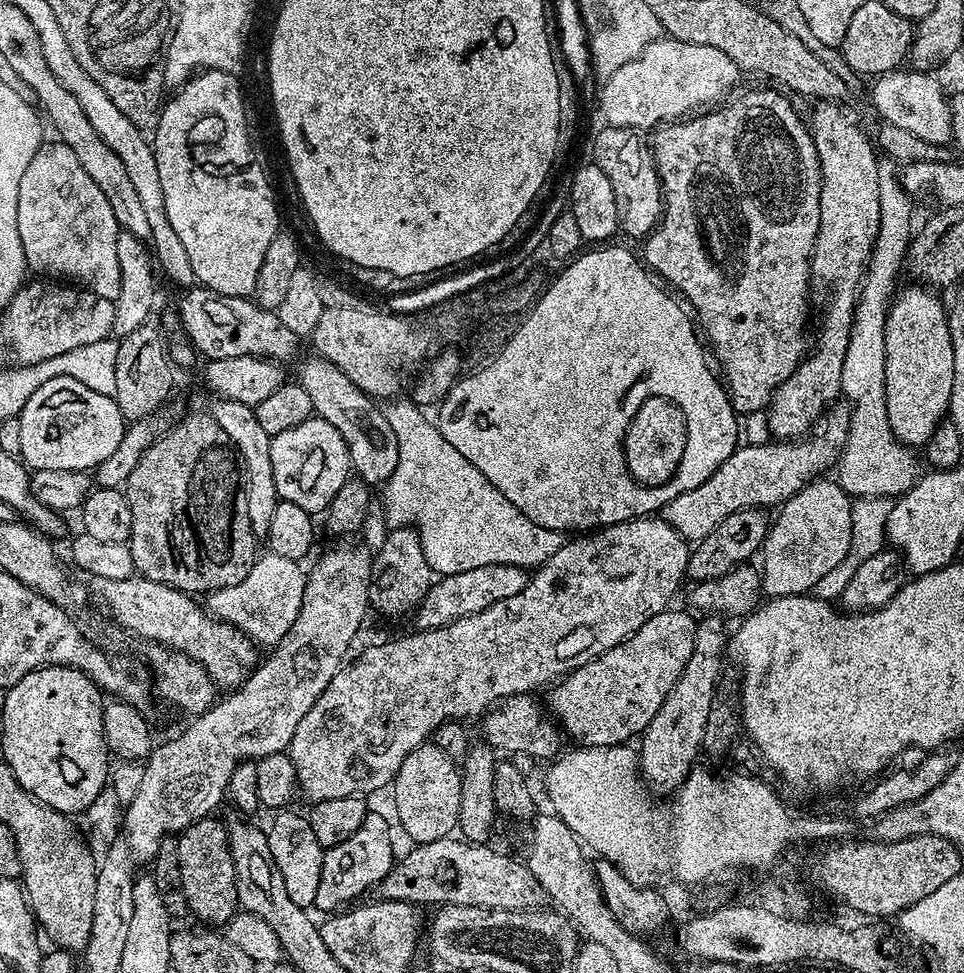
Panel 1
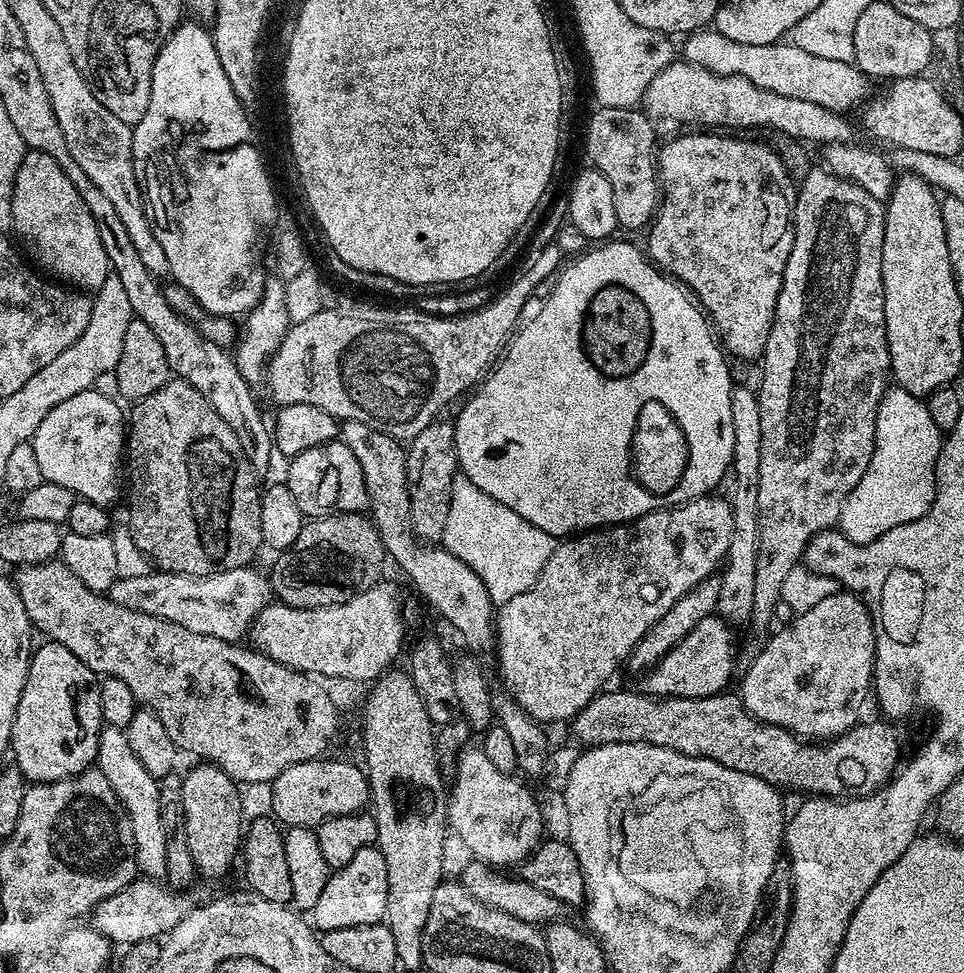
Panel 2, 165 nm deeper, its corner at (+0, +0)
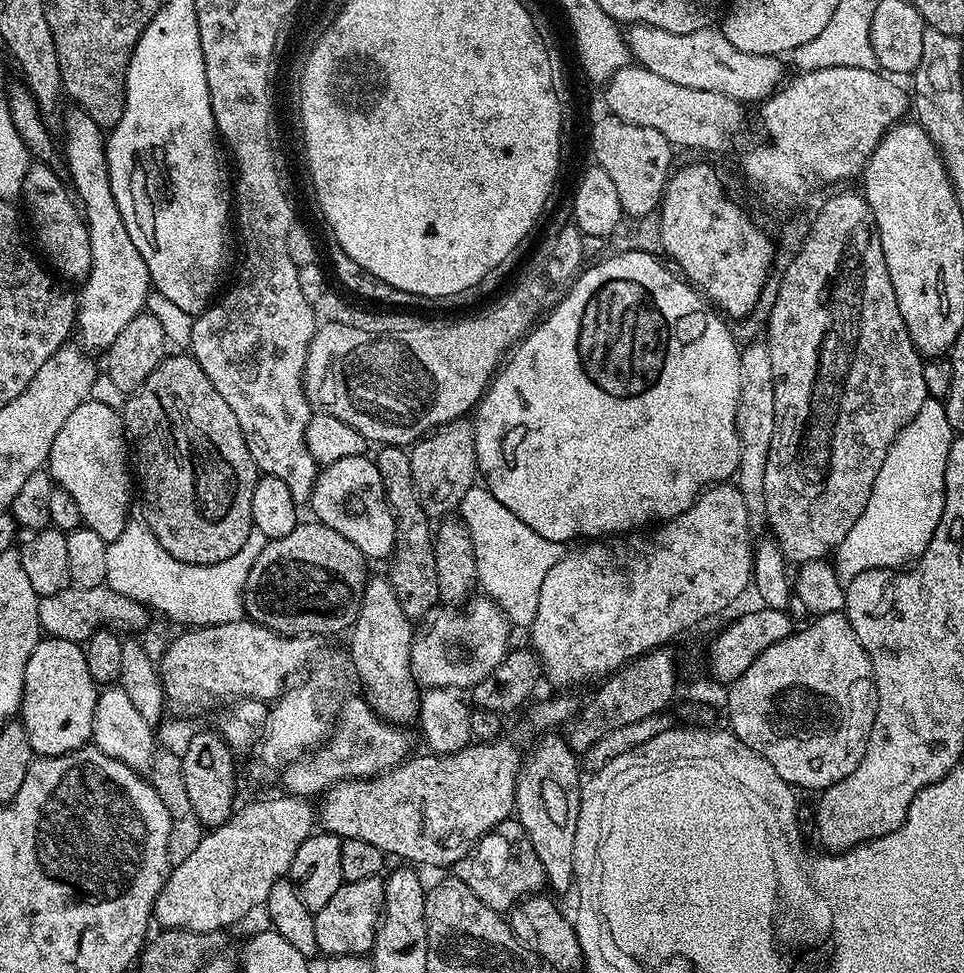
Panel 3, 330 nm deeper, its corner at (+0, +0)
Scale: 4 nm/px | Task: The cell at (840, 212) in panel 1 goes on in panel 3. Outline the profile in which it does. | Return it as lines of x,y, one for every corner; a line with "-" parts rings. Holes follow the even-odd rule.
844,192
841,196
832,196
811,217
811,228
807,232
804,244
798,250
797,257
783,269
781,289
777,301
769,316
766,343
770,350
770,366
774,370
774,442
770,442
770,458
766,458
766,521
770,536
779,544
781,552
788,562
799,566
811,560
825,559
835,553
836,547
850,534
850,526
858,522
866,502
870,502
870,490
874,490
874,478
882,470
882,462
888,453
888,447
894,442
901,430
908,425
930,399
926,390
926,381
922,379
924,360
914,346
902,322
894,286
890,282
890,270
886,270
886,258
882,254
882,242
876,225
872,223
872,211
863,195

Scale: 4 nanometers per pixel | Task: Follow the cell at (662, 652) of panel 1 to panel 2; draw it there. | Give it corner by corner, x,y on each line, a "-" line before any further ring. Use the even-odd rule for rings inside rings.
719,614
702,618
678,646
674,646
661,660
647,669
643,677
647,695
654,697
706,698
719,696
732,680
732,671
738,668
738,640
732,637
733,629

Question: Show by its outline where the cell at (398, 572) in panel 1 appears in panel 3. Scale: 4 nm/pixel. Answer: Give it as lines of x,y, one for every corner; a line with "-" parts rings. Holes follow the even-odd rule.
461,418
439,425
411,445
414,486
418,486
418,498
428,517
444,518
455,513
462,498
466,498
466,490
470,490
477,483
475,433
473,421

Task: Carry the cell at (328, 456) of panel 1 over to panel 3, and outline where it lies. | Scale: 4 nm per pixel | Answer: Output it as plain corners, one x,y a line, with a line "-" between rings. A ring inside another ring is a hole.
363,455
323,465
316,474
311,508
319,523
330,526
330,530
338,530
342,538
350,538
369,561
387,561
391,557
396,541
396,523
375,459

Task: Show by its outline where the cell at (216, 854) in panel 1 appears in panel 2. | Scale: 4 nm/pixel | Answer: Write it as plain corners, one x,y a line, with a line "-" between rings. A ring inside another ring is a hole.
200,762
197,765
189,773
186,772
183,775
182,802
186,846
190,846
190,858
194,860
194,866
201,877
224,876
231,870
235,860
237,863
238,853
243,843
242,798
238,792
240,788
216,764

